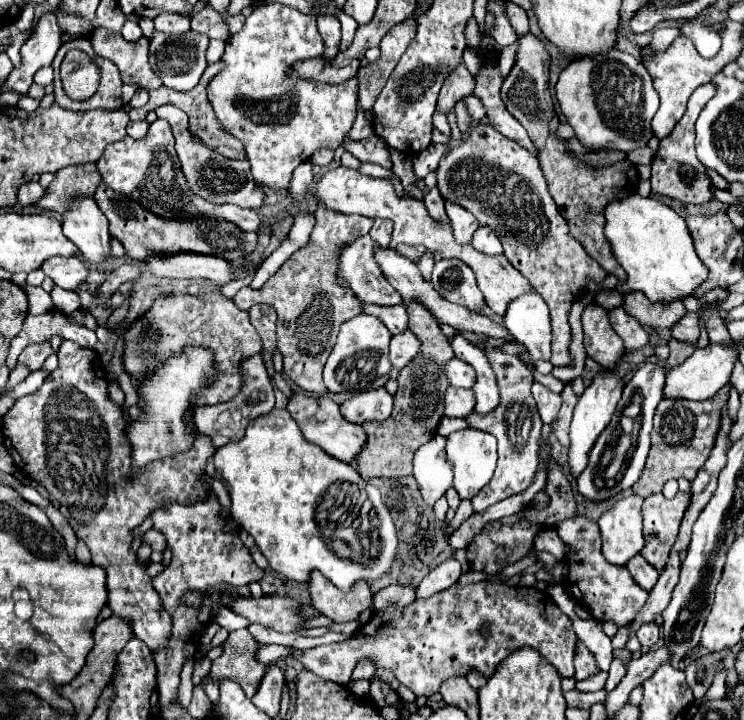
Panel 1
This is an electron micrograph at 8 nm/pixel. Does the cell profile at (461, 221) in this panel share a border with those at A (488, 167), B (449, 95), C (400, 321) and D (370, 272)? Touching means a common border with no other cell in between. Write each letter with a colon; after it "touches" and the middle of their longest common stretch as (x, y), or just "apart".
A: touches (466, 211)
B: apart
C: apart
D: apart

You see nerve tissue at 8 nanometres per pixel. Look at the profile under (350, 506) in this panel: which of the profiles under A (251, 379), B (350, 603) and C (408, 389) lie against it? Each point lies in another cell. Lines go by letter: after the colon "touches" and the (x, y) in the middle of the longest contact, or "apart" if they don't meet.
A: touches (245, 430)
B: touches (333, 583)
C: touches (359, 473)

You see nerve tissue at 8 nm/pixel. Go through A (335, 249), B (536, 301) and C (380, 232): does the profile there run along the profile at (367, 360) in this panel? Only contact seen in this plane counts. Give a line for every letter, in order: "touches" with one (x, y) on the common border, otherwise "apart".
A: touches (332, 348)
B: apart
C: apart

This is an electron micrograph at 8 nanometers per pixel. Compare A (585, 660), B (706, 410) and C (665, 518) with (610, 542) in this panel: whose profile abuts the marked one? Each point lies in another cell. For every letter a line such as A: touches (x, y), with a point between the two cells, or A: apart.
A: apart
B: touches (638, 495)
C: touches (642, 526)

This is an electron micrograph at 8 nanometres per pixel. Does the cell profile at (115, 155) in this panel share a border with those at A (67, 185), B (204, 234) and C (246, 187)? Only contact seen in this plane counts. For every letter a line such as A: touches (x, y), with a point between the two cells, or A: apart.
A: touches (98, 171)
B: touches (175, 214)
C: touches (186, 178)

